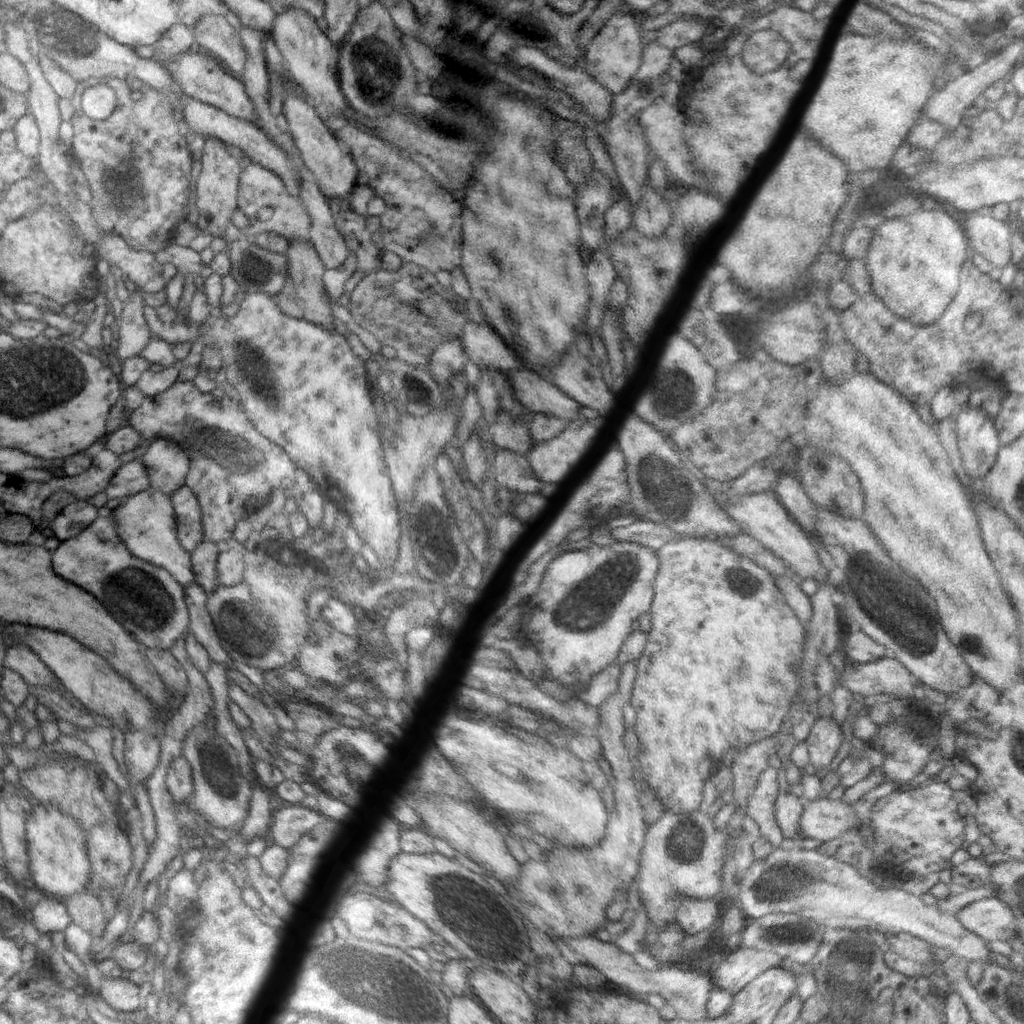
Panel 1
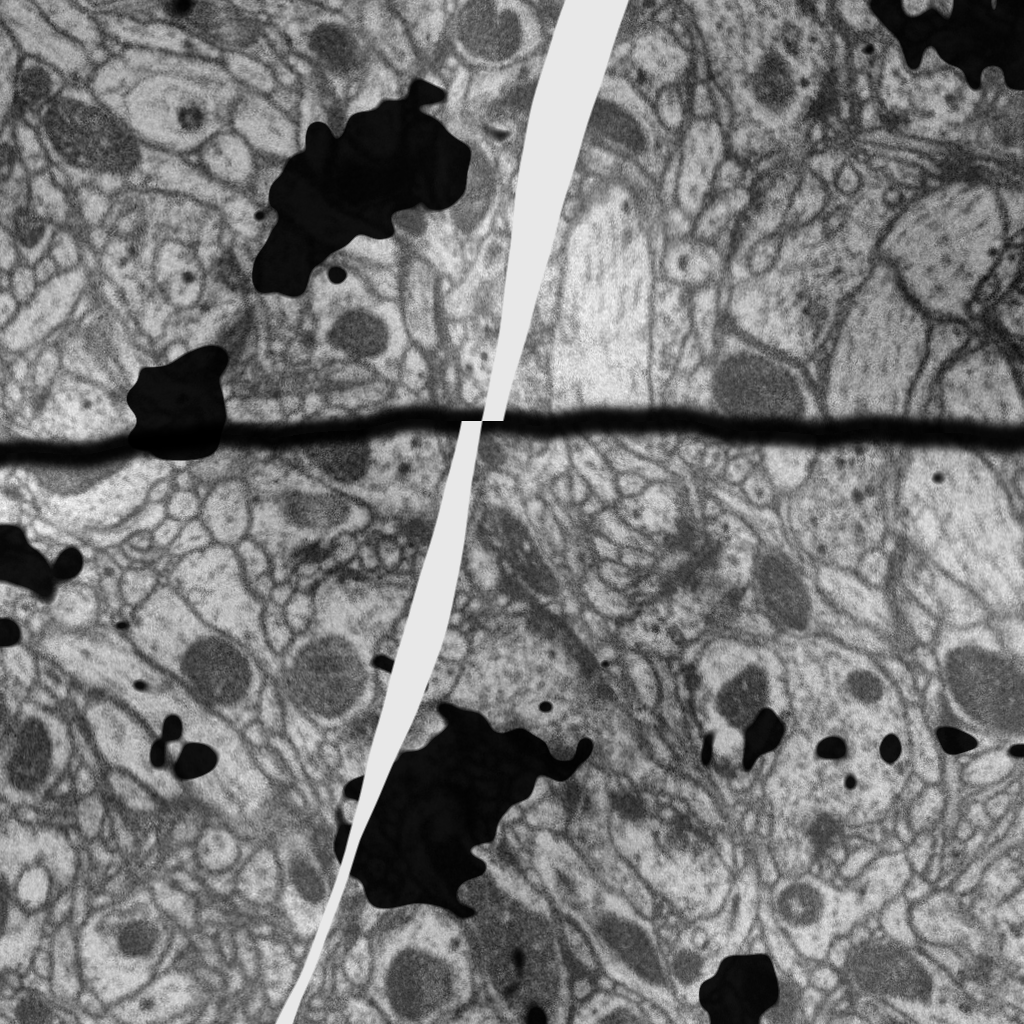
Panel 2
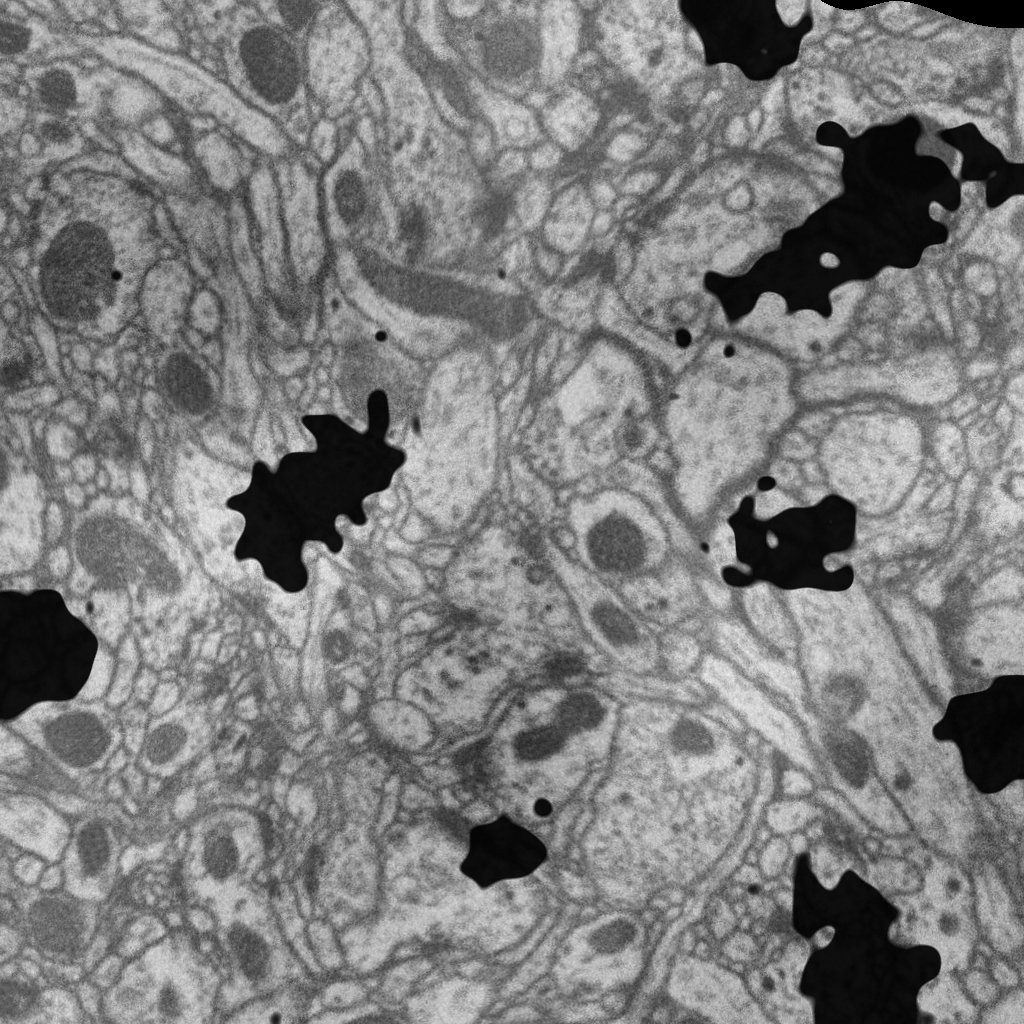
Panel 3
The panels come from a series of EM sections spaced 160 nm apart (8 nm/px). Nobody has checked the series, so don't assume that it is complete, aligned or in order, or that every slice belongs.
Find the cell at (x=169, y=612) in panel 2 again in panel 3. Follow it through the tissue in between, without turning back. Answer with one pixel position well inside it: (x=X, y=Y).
(x=83, y=738)

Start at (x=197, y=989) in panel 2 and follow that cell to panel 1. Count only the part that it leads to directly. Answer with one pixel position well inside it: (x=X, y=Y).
(x=87, y=912)

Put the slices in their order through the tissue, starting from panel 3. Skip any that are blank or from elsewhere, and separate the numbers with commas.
3, 1, 2

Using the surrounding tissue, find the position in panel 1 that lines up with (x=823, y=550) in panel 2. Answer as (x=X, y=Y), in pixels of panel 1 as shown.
(x=706, y=461)

